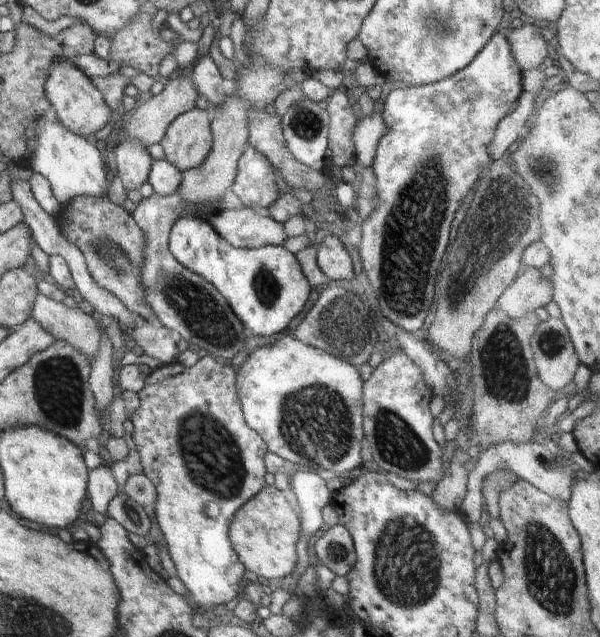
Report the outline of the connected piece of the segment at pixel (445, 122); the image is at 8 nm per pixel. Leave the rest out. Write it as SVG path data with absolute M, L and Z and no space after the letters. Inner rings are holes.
M498 31L485 45L484 49L465 68L450 77L431 84L418 84L405 89L393 89L383 99L383 123L389 129L377 145L371 169L375 173L375 187L379 205L377 209L361 222L361 243L359 255L361 267L371 283L381 315L407 333L417 333L423 326L429 313L436 290L439 265L449 251L449 233L451 221L463 197L469 193L488 166L494 165L489 159L487 145L495 134L501 119L504 119L517 106L521 89L521 67L511 55L505 34ZM473 79L479 83L481 95L475 101L459 99L453 93L453 87L463 81ZM437 95L445 95L451 100L451 109L438 110L432 102Z

